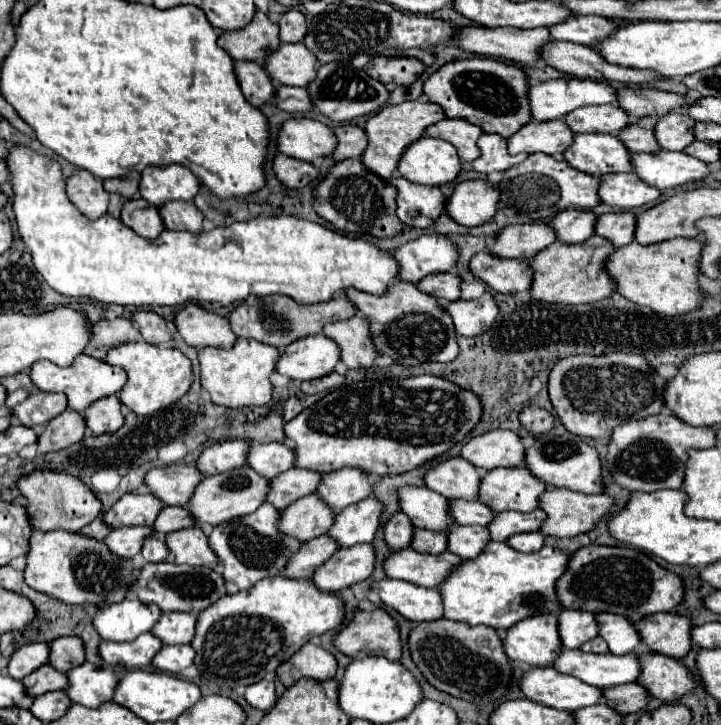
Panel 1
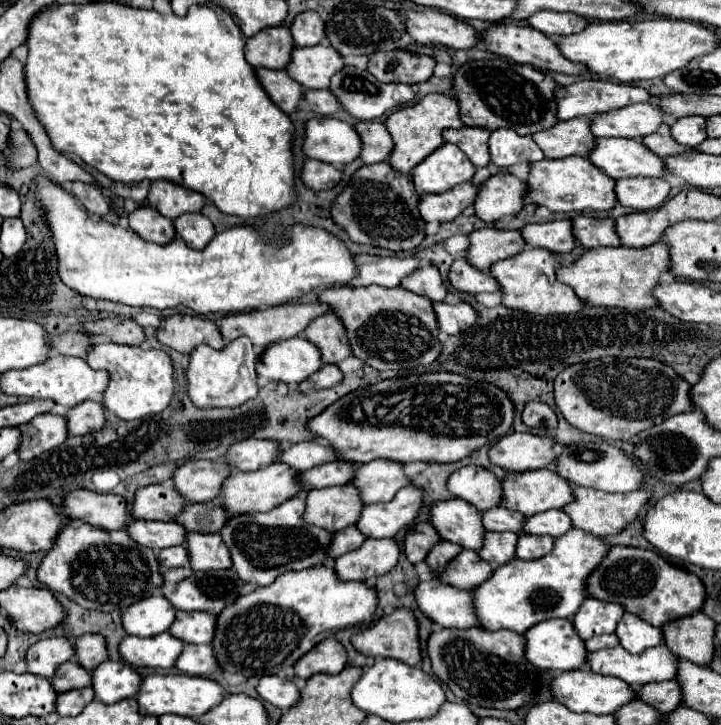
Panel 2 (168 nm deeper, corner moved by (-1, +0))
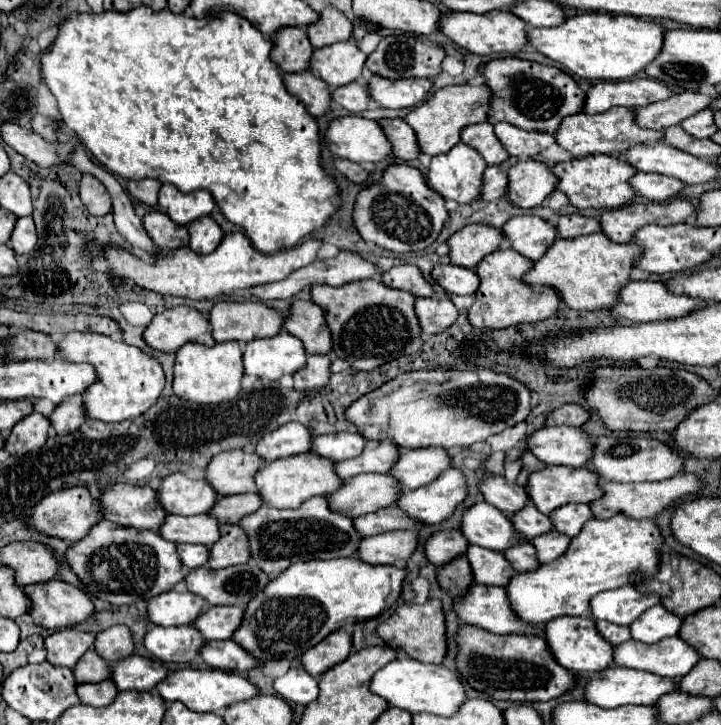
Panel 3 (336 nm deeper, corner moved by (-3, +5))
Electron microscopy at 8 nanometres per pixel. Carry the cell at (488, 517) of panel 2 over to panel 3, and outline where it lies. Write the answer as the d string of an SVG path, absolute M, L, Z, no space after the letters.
M529 502L529 506L525 506L525 510L519 510L517 514L511 514L511 522L513 526L517 526L517 530L521 530L521 534L525 534L525 538L535 538L543 532L553 530L549 516L541 514L533 502Z

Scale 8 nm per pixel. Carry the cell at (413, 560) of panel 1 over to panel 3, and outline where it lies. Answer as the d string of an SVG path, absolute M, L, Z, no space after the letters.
M469 546L467 558L473 570L473 580L477 584L505 586L513 576L513 568L501 552L487 550L481 546Z

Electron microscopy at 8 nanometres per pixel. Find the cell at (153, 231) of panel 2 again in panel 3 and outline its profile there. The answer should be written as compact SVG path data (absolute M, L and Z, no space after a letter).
M151 210L143 216L143 226L157 248L163 252L175 250L177 246L189 244L189 234L185 226L177 226L165 212Z

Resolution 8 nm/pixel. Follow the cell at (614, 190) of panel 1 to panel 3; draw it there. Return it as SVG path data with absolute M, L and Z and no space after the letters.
M637 172L629 180L629 186L641 198L647 198L651 202L665 202L665 200L673 198L675 194L679 194L685 184L681 180L677 180L677 178L671 178L671 176Z

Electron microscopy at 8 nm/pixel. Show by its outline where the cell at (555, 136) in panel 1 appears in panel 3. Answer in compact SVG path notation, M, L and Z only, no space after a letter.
M613 108L607 110L605 114L573 114L569 118L565 118L559 126L559 130L555 132L555 142L567 150L569 154L573 154L573 158L583 158L589 154L609 154L609 156L619 156L633 144L643 144L643 142L659 142L663 138L663 130L655 132L655 130L643 130L635 124L633 120L633 110L629 108Z

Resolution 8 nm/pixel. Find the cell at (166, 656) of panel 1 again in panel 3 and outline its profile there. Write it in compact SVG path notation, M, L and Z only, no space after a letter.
M233 640L205 642L199 654L207 666L225 672L247 672L257 666L257 660L241 646L237 646Z

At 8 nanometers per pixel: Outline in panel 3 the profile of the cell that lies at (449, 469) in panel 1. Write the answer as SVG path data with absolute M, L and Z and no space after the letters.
M489 474L487 478L483 478L479 482L479 492L485 496L485 500L489 504L493 504L497 510L501 510L503 514L513 514L517 510L521 510L527 504L527 492L523 486L517 486L513 482L509 482L503 476L495 476Z

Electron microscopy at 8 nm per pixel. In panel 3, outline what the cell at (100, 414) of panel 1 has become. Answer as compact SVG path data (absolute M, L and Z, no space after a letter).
M75 394L75 396L63 400L55 408L55 412L49 416L49 420L51 420L57 434L69 434L69 432L81 428L81 424L87 420L85 408L81 406L81 402L83 402L83 396Z

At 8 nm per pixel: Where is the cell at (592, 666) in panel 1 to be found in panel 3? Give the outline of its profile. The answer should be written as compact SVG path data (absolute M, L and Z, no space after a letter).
M679 636L665 638L657 644L629 640L613 648L613 662L617 666L629 666L651 674L661 674L663 678L685 676L697 664L697 660L697 650L685 644Z

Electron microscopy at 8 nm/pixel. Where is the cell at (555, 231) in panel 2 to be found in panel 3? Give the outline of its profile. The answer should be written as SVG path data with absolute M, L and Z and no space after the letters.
M517 216L503 226L505 238L511 242L511 248L519 254L539 260L541 254L557 240L557 228L537 216Z

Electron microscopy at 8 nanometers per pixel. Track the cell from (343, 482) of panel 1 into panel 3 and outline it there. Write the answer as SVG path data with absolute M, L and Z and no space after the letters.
M443 448L403 450L389 474L397 480L399 490L413 490L435 480L451 466L451 456Z

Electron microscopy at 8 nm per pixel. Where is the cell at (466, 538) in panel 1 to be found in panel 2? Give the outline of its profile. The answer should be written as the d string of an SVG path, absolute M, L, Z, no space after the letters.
M487 533L487 539L483 543L483 551L479 551L479 557L489 561L493 567L499 567L503 563L513 561L515 555L515 547L517 547L517 535L511 533Z

